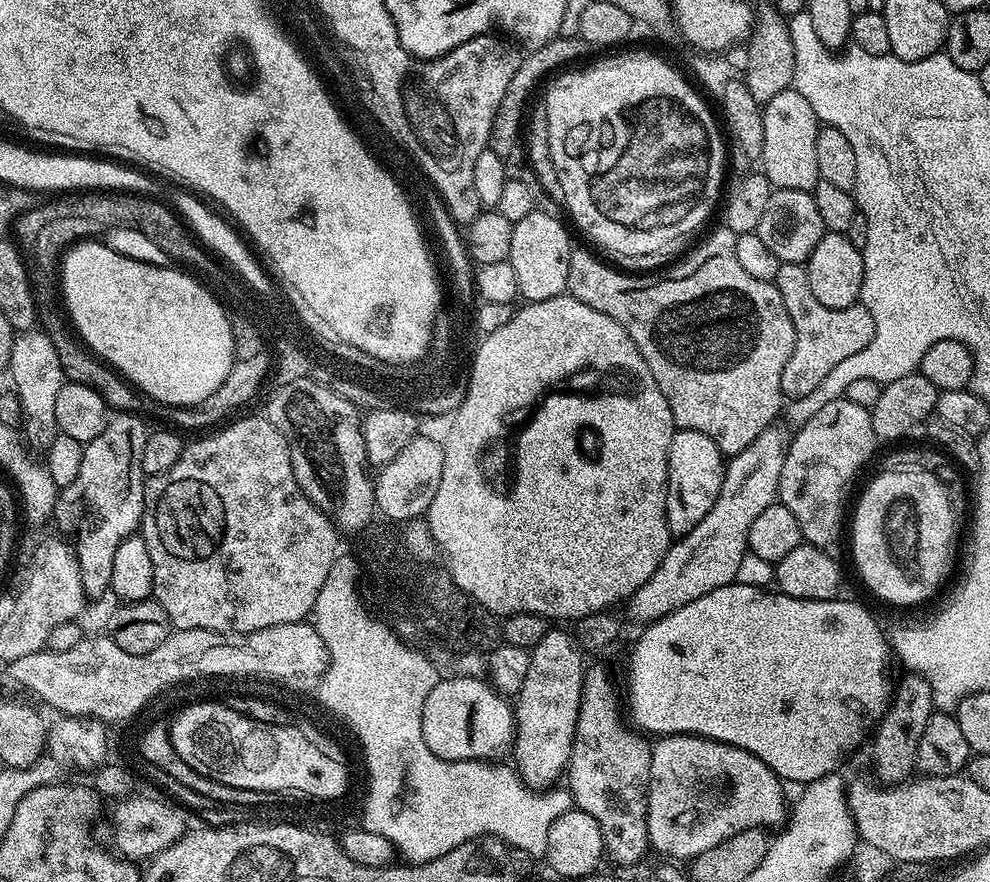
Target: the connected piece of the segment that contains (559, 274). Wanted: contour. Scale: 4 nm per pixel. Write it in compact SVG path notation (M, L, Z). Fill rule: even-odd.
M533 210L526 214L526 218L513 223L507 259L514 266L514 274L518 277L520 296L528 302L563 296L568 292L568 271L574 251L563 222L548 212L540 211Z

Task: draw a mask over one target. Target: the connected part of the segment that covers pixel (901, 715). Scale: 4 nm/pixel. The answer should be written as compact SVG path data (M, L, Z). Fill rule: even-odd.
M915 672L906 675L908 676L901 680L897 688L895 685L890 696L888 710L874 729L876 741L872 744L872 768L880 779L877 781L884 786L899 784L913 775L917 767L918 738L922 738L922 730L926 730L926 722L934 711L932 688L923 676Z

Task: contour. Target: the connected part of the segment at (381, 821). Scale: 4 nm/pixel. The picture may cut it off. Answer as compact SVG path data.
M426 746L425 748L368 748L368 752L363 756L367 758L367 760L371 761L372 765L372 794L371 801L368 803L368 811L362 814L362 824L363 827L368 828L374 834L382 834L382 838L386 838L393 846L396 848L397 853L402 857L405 856L405 861L411 862L412 864L425 864L428 860L436 860L442 854L446 854L450 850L454 850L454 846L462 846L462 842L470 842L474 838L478 838L479 836L496 836L498 839L504 841L505 844L511 846L512 848L521 848L522 850L526 850L532 856L537 858L544 858L548 855L548 839L550 838L550 826L554 826L554 822L558 818L562 818L562 814L566 814L567 812L573 811L574 805L572 802L572 794L568 791L567 787L564 786L553 786L544 791L536 791L531 788L525 787L523 781L519 776L516 775L515 767L509 766L508 768L504 765L504 762L485 762L483 760L443 760L442 758L438 758L435 754L430 750L430 746Z

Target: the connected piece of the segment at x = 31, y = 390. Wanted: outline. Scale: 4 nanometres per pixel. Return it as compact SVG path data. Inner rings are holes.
M44 330L24 333L21 331L13 342L13 352L10 354L7 371L12 372L11 387L23 408L22 432L27 443L32 446L37 444L41 450L47 449L58 433L55 403L58 392L66 383L62 366L59 365L58 351L48 333Z

